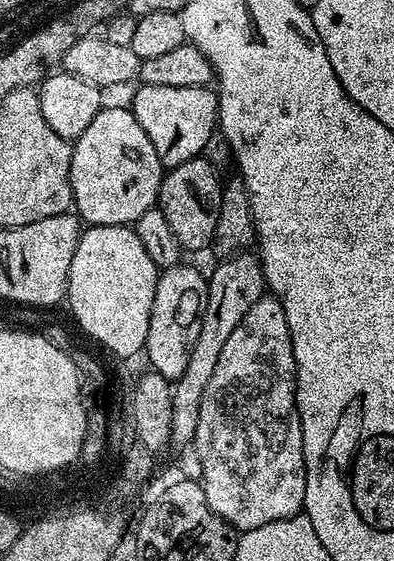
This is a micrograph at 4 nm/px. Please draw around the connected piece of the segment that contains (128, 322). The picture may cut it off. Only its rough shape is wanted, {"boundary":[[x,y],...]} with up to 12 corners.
{"boundary":[[131,225],[88,226],[66,306],[112,354],[148,345],[158,267]]}

